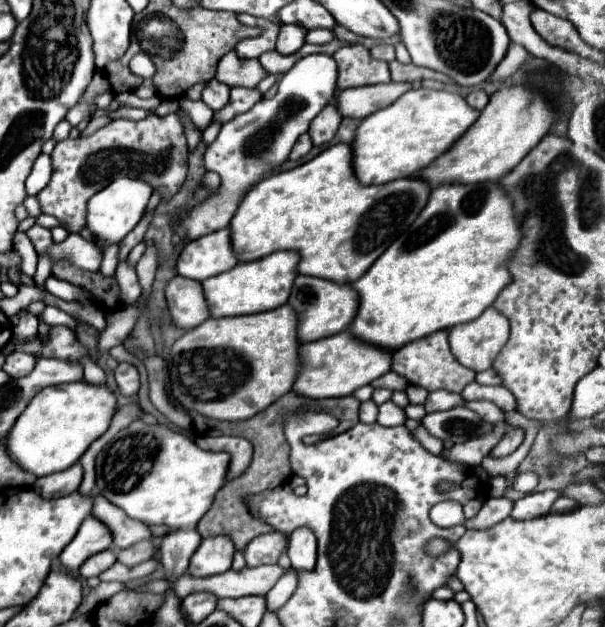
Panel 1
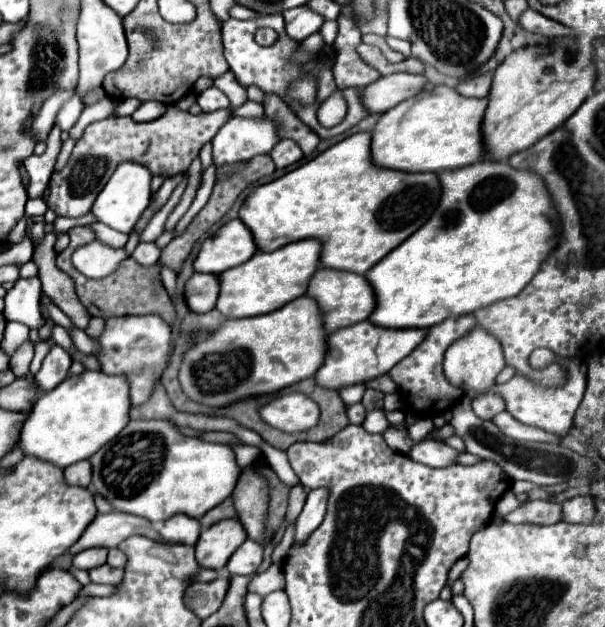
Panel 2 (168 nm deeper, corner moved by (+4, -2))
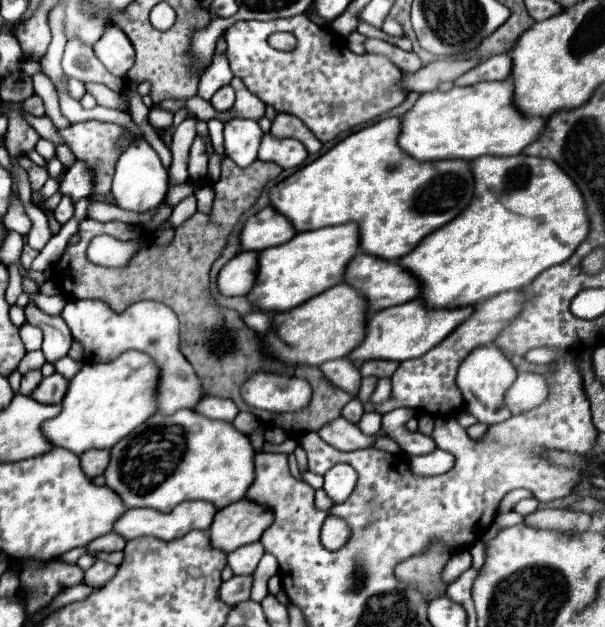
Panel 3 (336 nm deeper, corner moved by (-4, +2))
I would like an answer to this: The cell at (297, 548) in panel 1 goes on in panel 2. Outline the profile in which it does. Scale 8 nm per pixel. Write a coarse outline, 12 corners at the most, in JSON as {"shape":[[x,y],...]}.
{"shape":[[326,489],[308,493],[296,521],[294,547],[302,547],[326,513]]}

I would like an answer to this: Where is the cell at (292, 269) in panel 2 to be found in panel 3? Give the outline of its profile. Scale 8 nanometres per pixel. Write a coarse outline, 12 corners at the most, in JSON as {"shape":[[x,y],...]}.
{"shape":[[356,223],[260,251],[246,295],[290,311],[344,281]]}

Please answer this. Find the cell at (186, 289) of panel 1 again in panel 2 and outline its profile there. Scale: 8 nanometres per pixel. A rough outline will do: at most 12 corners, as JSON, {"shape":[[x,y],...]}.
{"shape":[[194,273],[184,287],[190,311],[208,313],[218,299],[218,279]]}

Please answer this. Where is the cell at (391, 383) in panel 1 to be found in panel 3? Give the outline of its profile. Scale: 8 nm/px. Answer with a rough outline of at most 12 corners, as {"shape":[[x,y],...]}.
{"shape":[[374,359],[360,363],[362,377],[392,377],[400,363]]}

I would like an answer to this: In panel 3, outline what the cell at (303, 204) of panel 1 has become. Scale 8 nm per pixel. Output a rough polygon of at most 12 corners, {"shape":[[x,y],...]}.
{"shape":[[400,117],[272,187],[296,231],[354,221],[390,261],[468,207],[470,161],[398,147]]}

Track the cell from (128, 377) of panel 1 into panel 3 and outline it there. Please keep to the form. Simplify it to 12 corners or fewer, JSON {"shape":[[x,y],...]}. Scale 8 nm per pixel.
{"shape":[[68,299],[62,319],[84,349],[146,351],[160,367],[158,413],[204,397],[178,349],[178,317],[156,301],[114,313]]}

